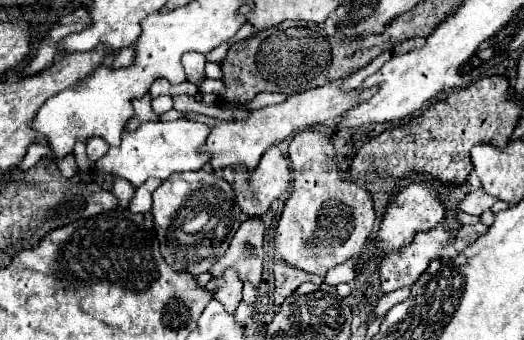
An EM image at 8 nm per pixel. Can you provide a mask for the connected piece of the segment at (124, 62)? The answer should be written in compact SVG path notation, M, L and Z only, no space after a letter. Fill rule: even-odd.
M134 45L123 48L119 51L115 61L112 63L112 68L122 68L132 64L134 59Z

